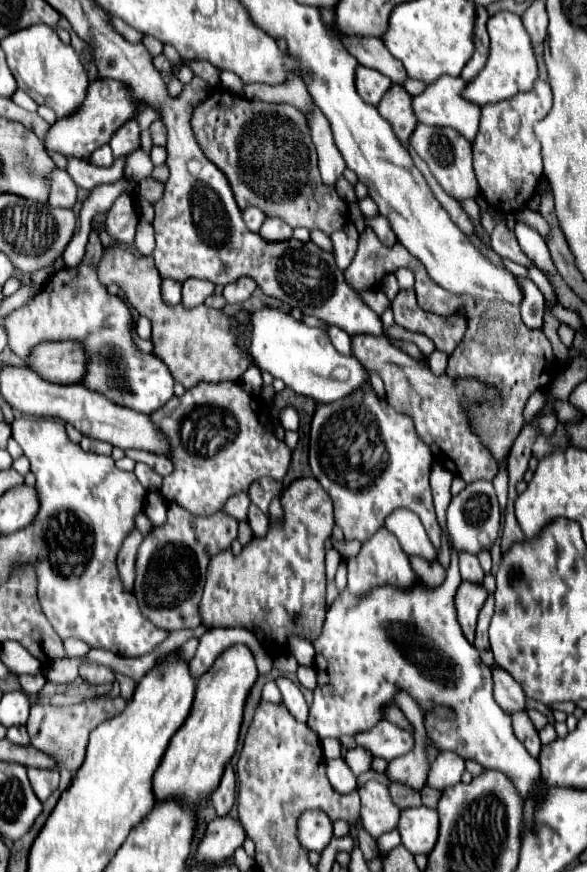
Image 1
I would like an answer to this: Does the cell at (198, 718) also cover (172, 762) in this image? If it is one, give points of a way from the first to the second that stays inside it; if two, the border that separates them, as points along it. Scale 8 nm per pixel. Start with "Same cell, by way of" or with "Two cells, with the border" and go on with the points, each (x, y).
Same cell, by way of (184, 749)

